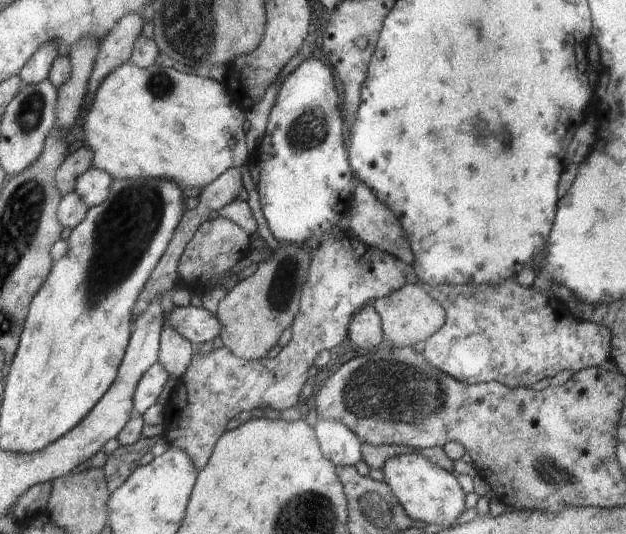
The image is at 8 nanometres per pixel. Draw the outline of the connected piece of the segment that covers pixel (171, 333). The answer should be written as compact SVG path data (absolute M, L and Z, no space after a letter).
M163 324L159 342L158 362L164 366L171 380L177 380L189 370L188 364L192 360L190 341L180 336L170 324Z

